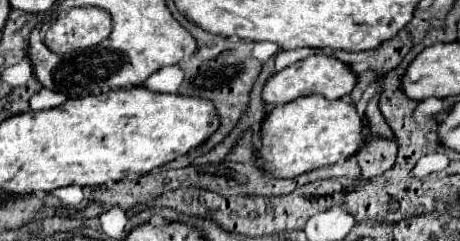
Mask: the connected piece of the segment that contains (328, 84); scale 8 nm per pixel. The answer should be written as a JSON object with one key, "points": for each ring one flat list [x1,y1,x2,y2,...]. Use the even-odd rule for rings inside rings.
{"points":[[314,54,314,56,308,56,306,60,300,60,288,68,280,70,278,74,274,74,266,82,266,86,262,90,262,98,266,104,272,104,272,106,286,104,300,96,312,96,312,94,322,94,322,96,326,96,326,100,338,100,342,96,348,96,352,92,352,88,356,86,356,82,358,82,358,78,348,64,340,62,338,58,326,56,326,54]]}

